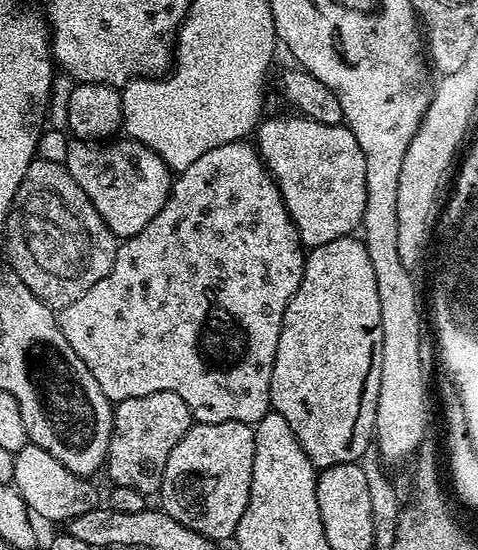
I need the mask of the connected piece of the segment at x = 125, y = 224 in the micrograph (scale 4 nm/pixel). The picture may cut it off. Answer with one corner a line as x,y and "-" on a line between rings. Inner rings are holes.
129,136
123,139
123,142
110,140
105,144
91,144
86,140
67,141
64,161
72,180
80,184
84,196
88,196
102,217
107,231
118,240
139,234
161,212
172,193
172,171
159,154

